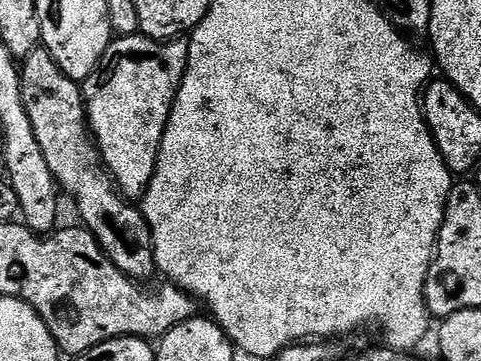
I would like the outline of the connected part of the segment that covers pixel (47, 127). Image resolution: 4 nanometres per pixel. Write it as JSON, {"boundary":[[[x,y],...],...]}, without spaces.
{"boundary":[[[40,46],[37,50],[33,50],[33,54],[29,54],[21,61],[21,75],[19,77],[21,82],[21,98],[25,102],[25,110],[29,114],[29,122],[33,122],[33,134],[37,134],[37,142],[41,146],[41,150],[45,154],[45,162],[49,166],[49,170],[53,170],[56,182],[59,183],[60,189],[64,193],[67,192],[75,199],[75,204],[79,207],[79,216],[82,227],[87,228],[93,234],[93,238],[97,238],[97,242],[101,246],[101,250],[105,250],[105,254],[109,258],[109,262],[113,262],[113,266],[117,266],[117,270],[121,270],[121,274],[125,274],[136,282],[148,282],[154,276],[157,276],[159,267],[155,261],[155,247],[151,241],[151,231],[147,225],[147,220],[143,217],[142,207],[136,206],[132,201],[126,199],[122,192],[115,187],[115,181],[111,178],[111,173],[107,170],[107,165],[103,163],[103,157],[99,155],[99,149],[95,147],[95,141],[91,135],[90,128],[87,127],[87,103],[83,100],[83,89],[73,78],[69,78],[65,74],[65,70],[61,70],[61,66],[57,66],[57,62],[53,58],[53,54],[49,54],[46,48]]]}

